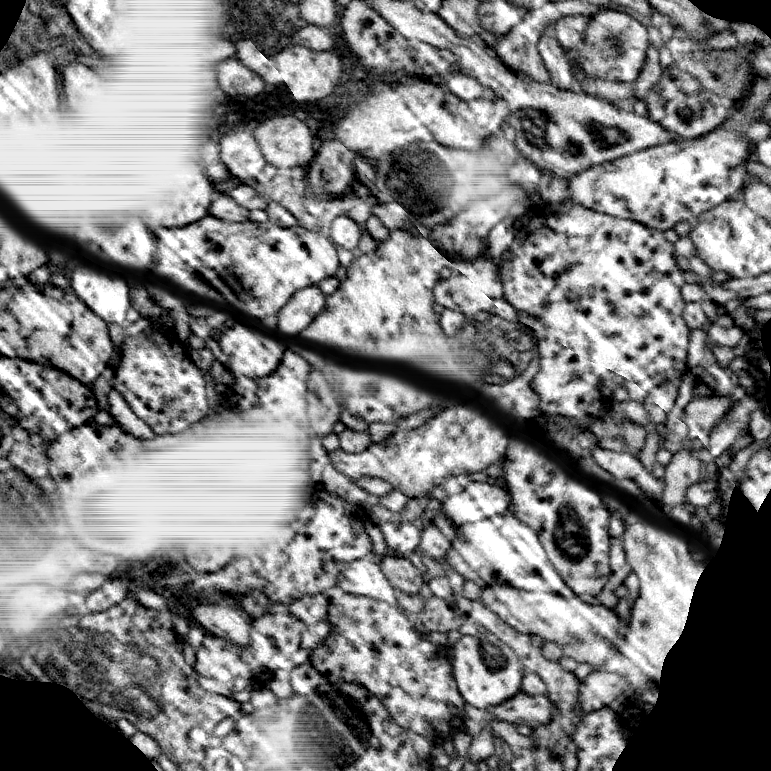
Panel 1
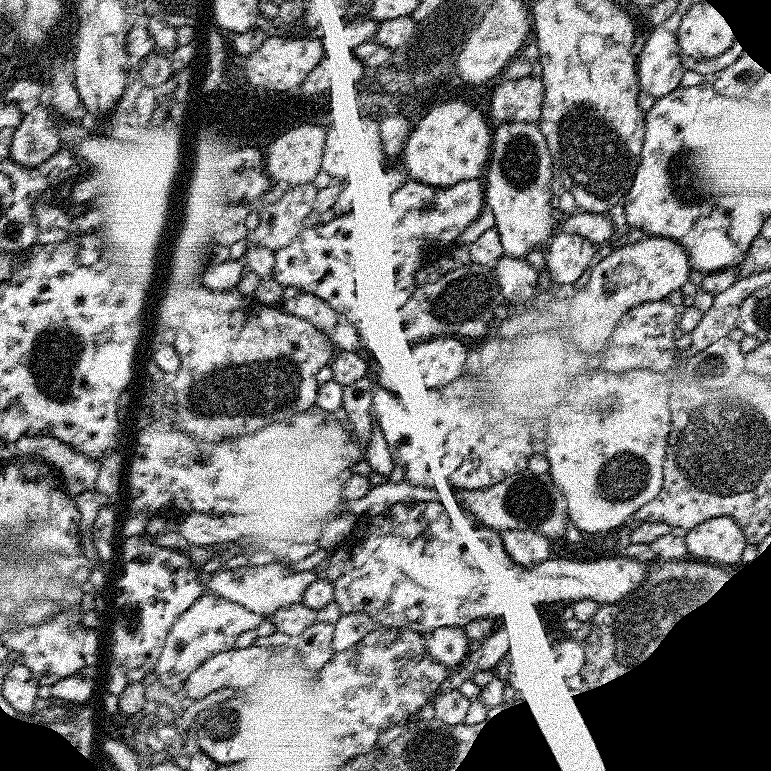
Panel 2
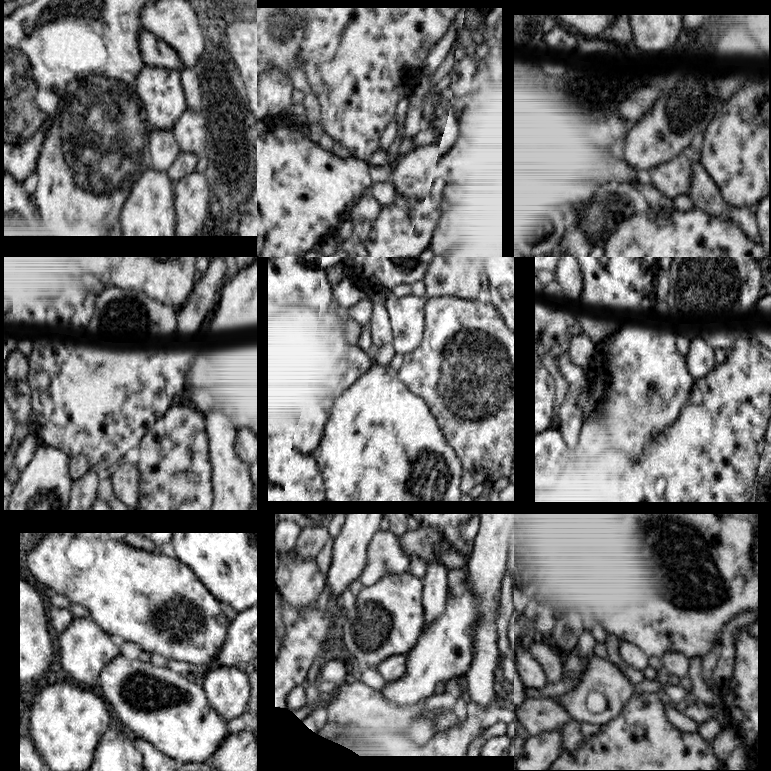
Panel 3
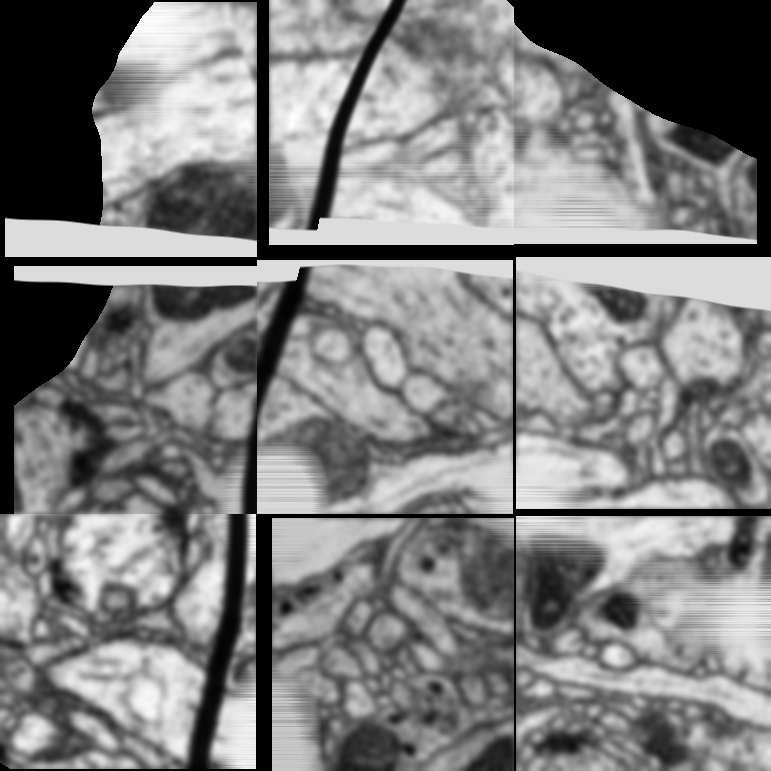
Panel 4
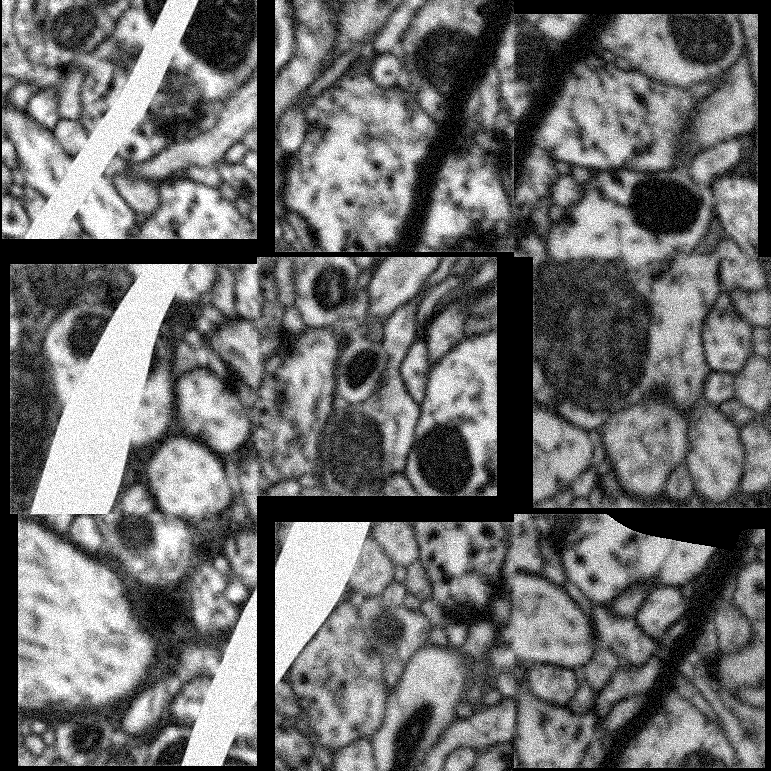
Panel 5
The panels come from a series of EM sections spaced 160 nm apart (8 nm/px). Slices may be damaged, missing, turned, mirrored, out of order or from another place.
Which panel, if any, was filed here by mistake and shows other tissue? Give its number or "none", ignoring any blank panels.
4

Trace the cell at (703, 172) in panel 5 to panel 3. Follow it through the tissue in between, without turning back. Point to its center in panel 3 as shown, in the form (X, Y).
(189, 319)

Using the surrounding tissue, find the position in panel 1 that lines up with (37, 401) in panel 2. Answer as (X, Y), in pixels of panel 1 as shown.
(633, 330)

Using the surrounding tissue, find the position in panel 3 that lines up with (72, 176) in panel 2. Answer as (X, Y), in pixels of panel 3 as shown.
(571, 208)

